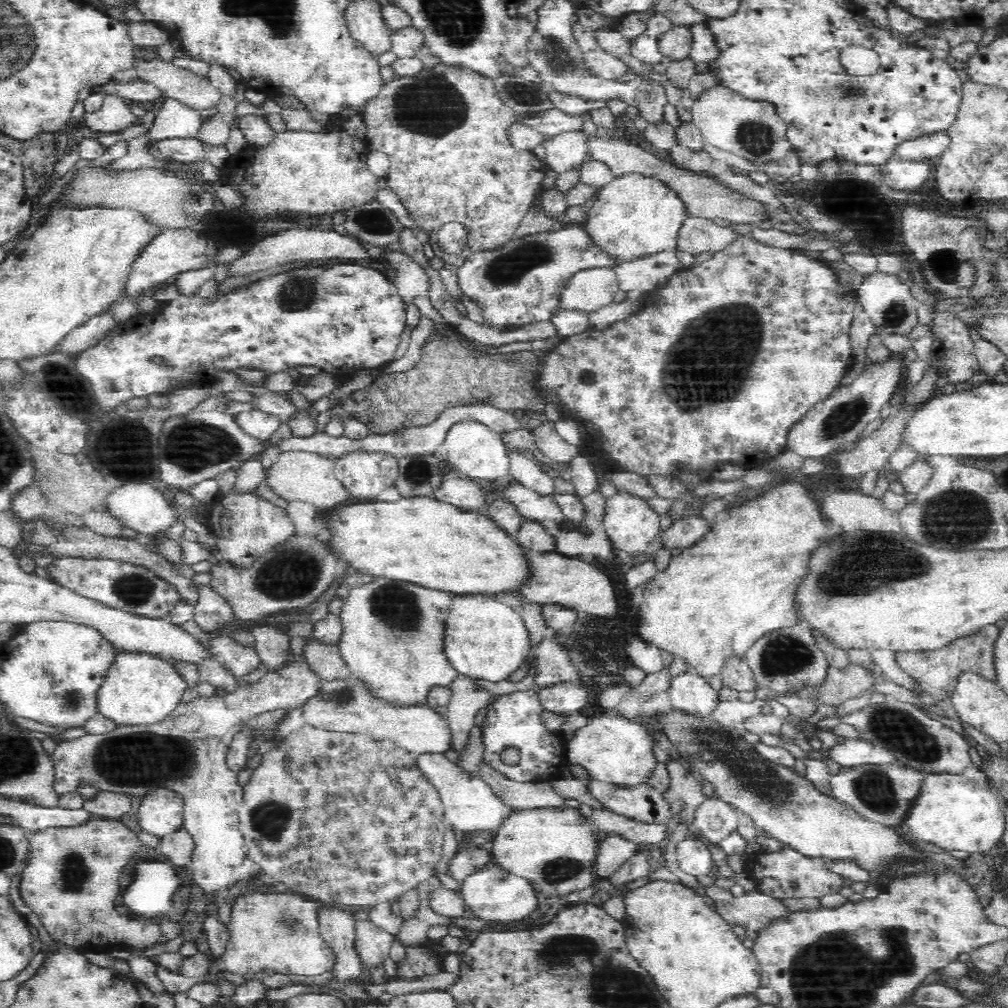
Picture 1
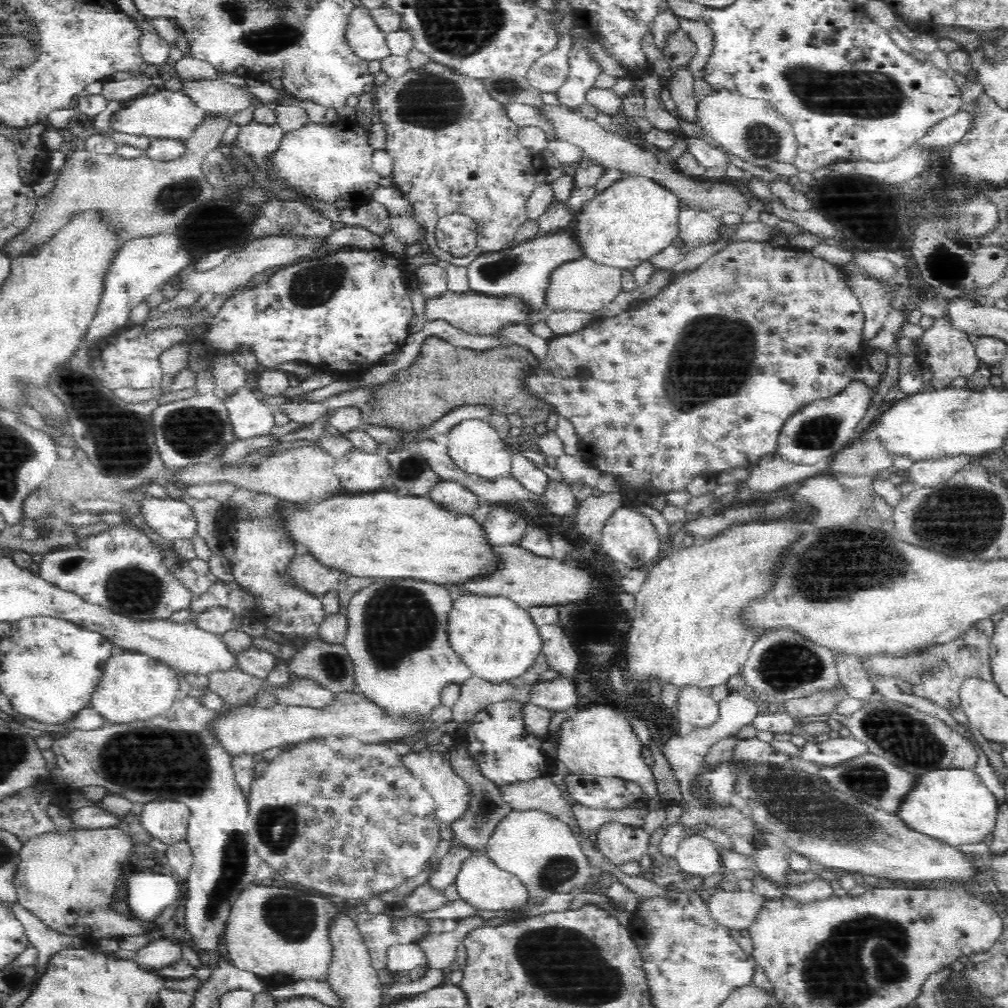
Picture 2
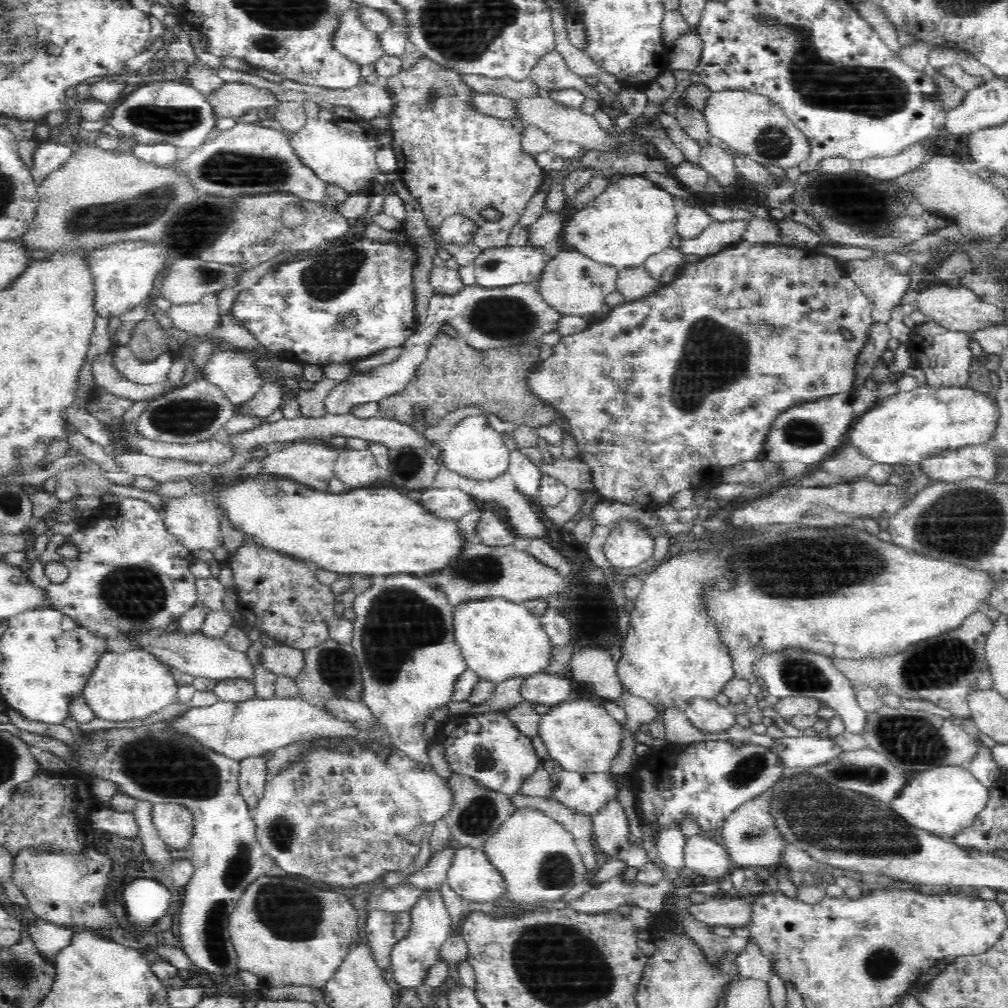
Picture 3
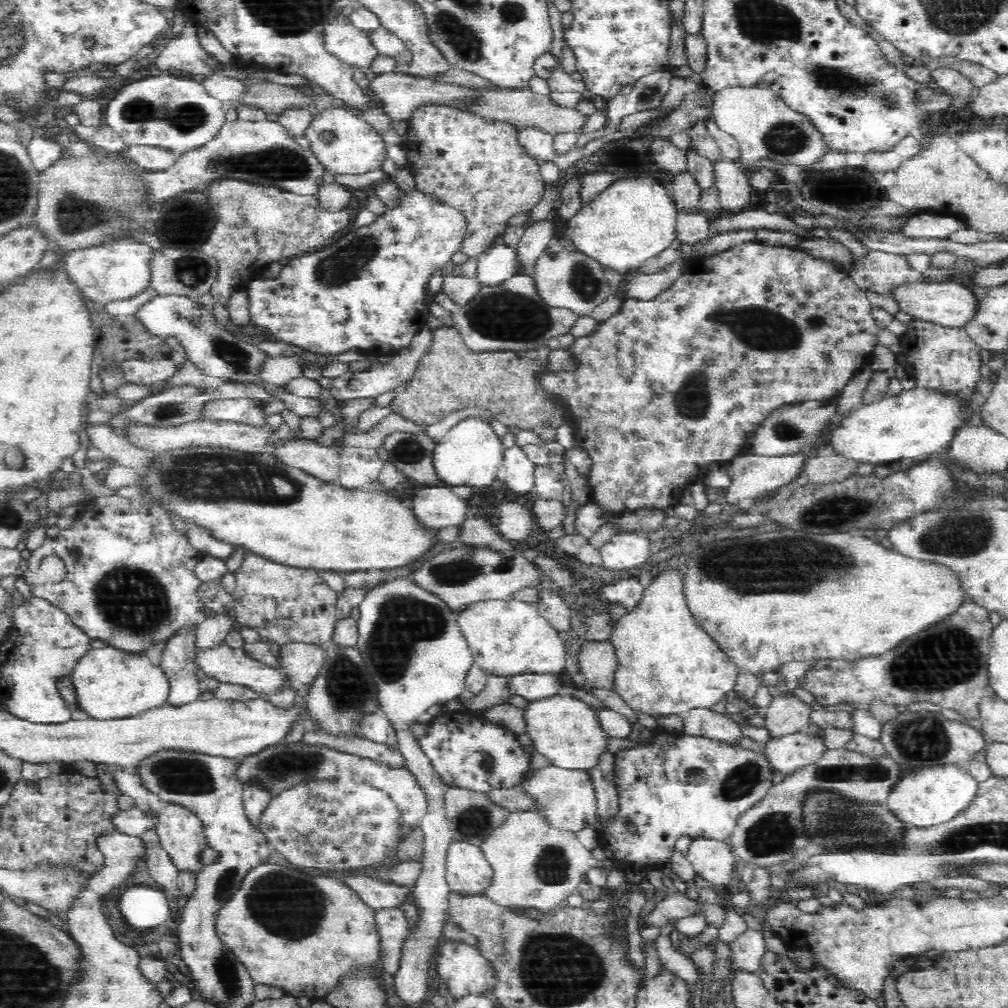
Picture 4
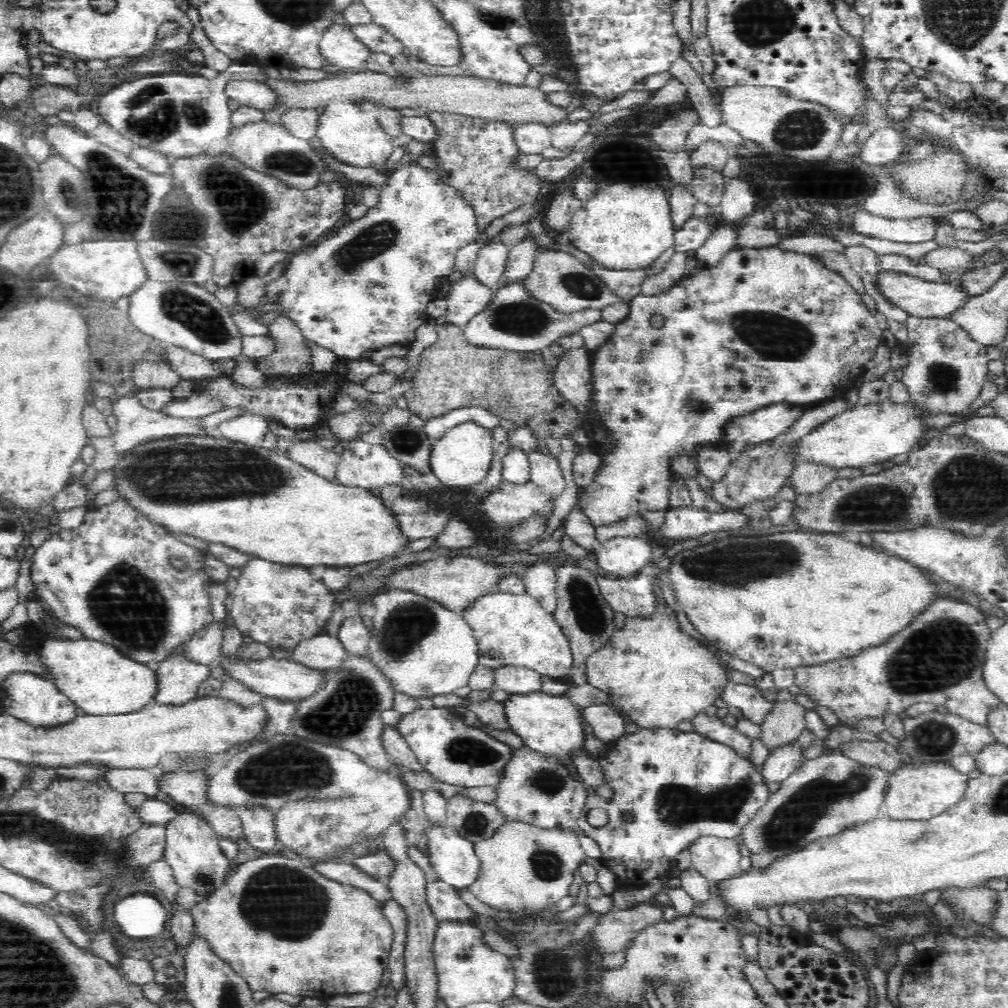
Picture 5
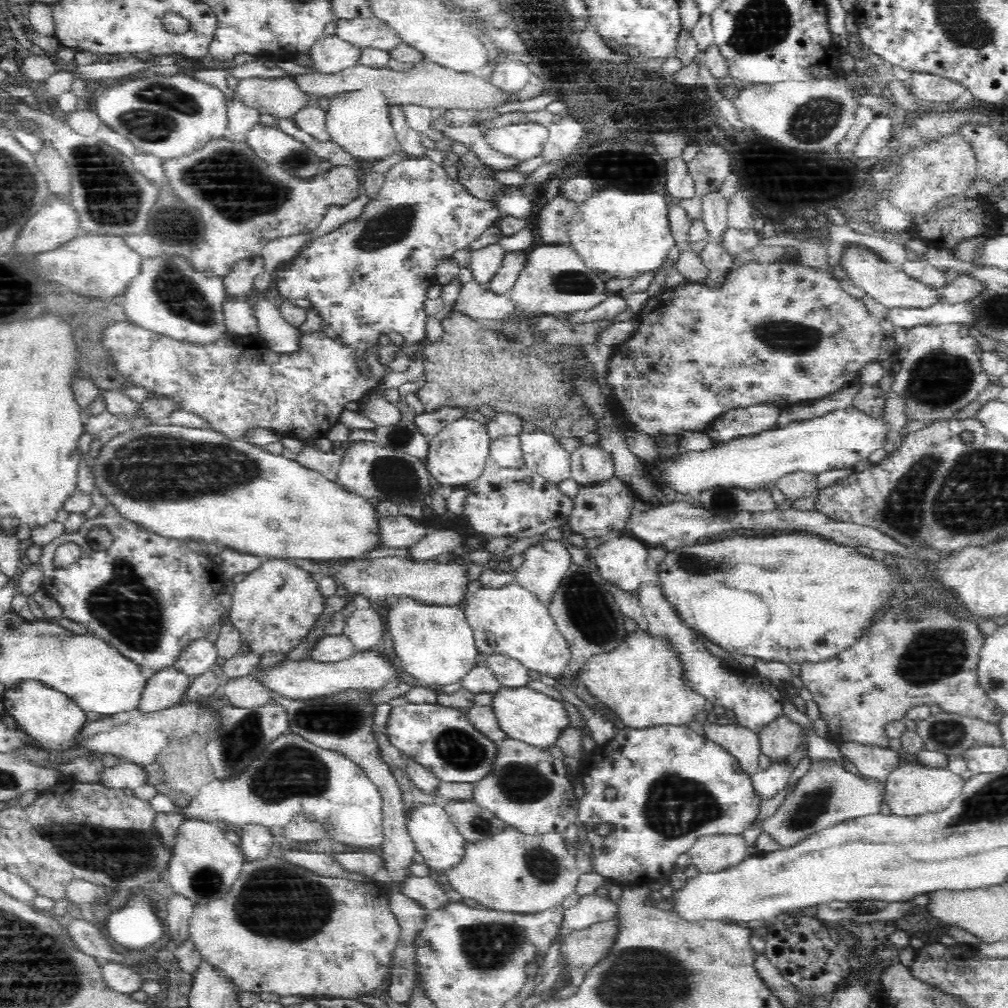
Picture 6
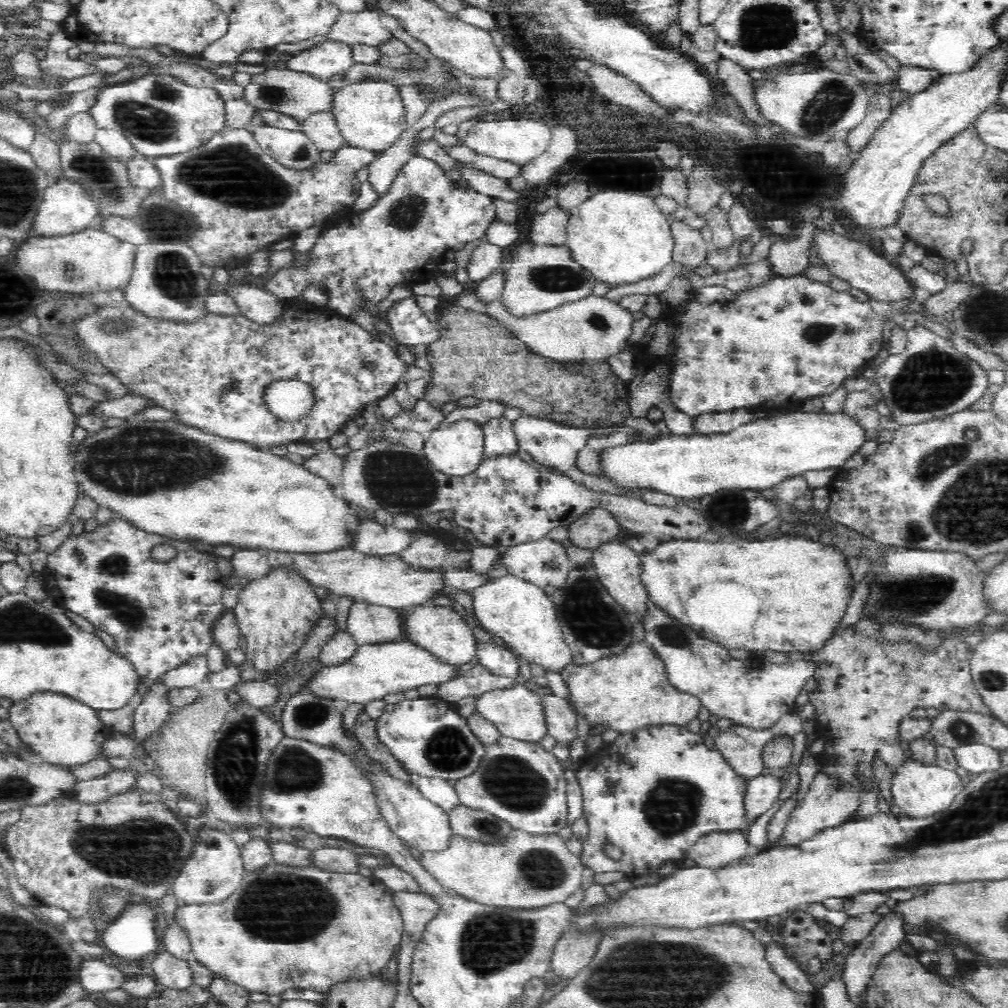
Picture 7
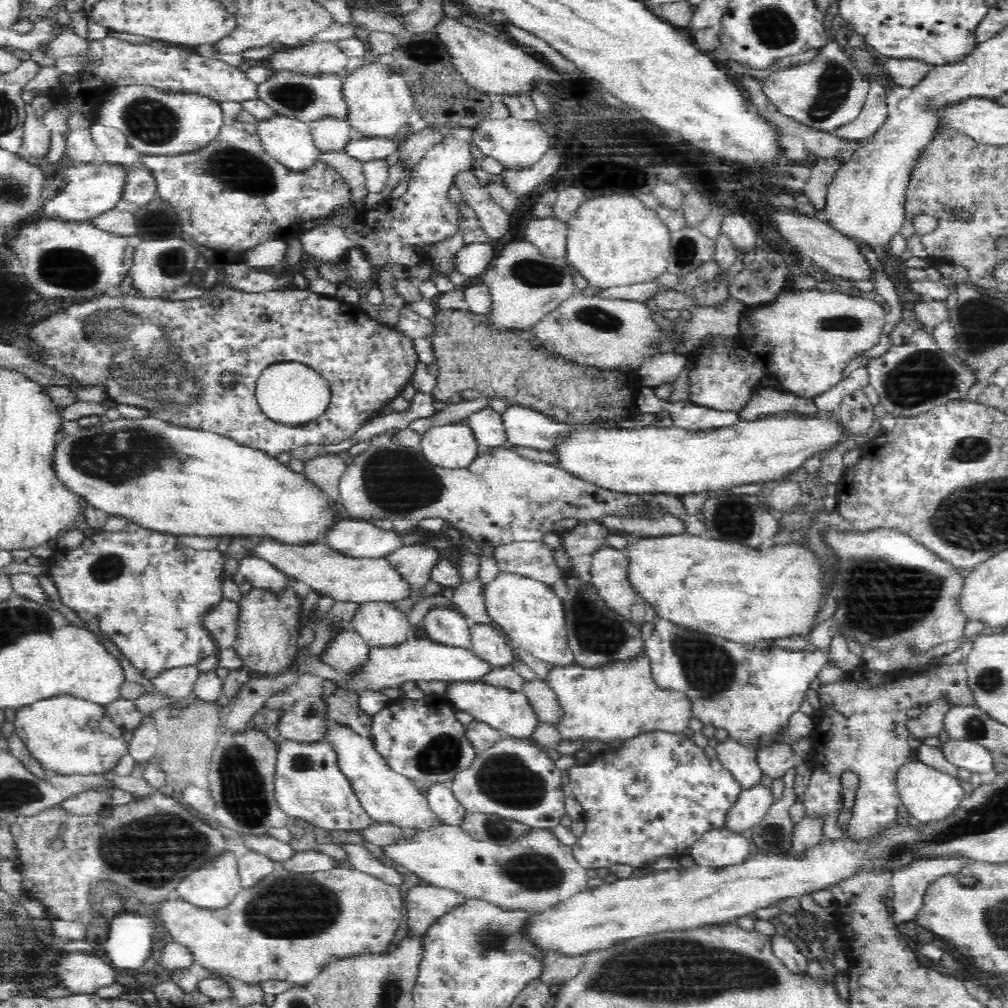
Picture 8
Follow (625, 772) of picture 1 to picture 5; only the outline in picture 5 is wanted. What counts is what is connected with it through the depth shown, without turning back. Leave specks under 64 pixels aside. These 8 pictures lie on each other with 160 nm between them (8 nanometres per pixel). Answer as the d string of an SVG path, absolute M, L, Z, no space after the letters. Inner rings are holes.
M542 691L532 695L511 695L504 703L511 730L523 739L526 746L543 755L554 754L558 762L568 768L568 771L578 782L582 782L574 760L578 755L587 754L585 707L576 704L568 696L554 696Z

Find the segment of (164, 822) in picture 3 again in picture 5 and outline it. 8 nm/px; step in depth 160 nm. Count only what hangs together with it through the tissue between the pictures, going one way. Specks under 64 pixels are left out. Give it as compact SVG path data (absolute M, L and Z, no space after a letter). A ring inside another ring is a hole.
M180 810L174 814L174 818L165 826L164 859L173 868L174 876L180 886L190 886L196 892L199 899L205 899L215 890L218 890L225 882L224 872L229 860L219 848L219 838L215 836L212 828L198 815L190 814L187 810Z

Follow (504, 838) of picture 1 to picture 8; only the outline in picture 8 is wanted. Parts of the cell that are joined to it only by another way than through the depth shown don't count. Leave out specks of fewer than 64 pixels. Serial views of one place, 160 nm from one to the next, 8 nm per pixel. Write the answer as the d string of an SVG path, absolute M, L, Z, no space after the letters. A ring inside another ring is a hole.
M445 825L440 831L415 835L412 840L401 838L397 843L384 847L385 854L414 872L420 879L438 888L456 891L468 898L486 900L502 909L521 909L535 913L554 908L586 891L589 880L586 869L578 864L571 847L565 846L552 831L527 831L515 842L504 845L493 841L475 840L456 826Z

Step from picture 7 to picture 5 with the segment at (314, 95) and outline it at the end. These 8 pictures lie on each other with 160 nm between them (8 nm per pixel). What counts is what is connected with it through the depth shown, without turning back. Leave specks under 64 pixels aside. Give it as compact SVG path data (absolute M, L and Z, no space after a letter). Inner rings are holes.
M232 80L223 85L222 91L228 100L235 100L238 105L254 106L263 111L275 108L276 94L265 83Z

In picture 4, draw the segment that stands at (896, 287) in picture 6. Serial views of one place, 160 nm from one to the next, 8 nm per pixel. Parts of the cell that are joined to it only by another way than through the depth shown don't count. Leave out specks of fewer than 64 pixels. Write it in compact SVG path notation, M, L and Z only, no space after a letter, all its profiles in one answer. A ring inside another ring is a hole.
M943 279L936 282L925 283L921 281L910 284L910 286L900 286L894 292L893 297L904 313L915 319L938 324L944 328L965 328L974 322L982 308L981 302L978 301L972 290L968 290L962 284Z

